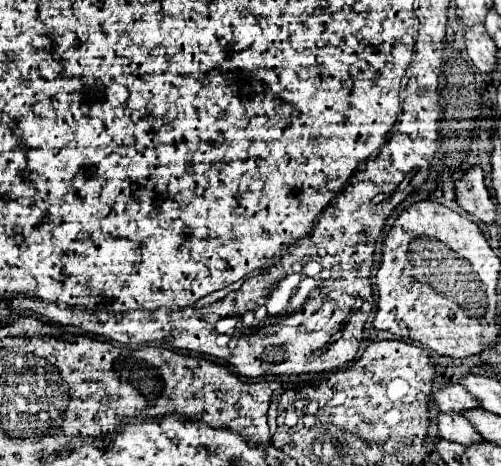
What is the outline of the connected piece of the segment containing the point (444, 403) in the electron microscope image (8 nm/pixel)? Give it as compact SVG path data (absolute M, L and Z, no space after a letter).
M447 382L445 386L441 386L433 394L433 400L441 412L463 412L479 406L479 402L471 394L467 394L465 388L457 382Z

